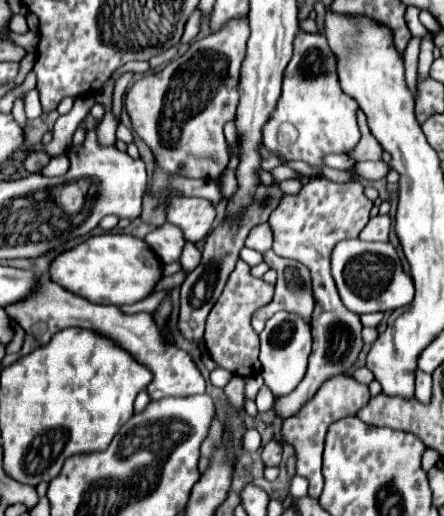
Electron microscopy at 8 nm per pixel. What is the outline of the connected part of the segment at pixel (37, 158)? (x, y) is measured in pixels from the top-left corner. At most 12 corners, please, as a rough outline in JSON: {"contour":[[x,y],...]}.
{"contour":[[34,151],[24,161],[30,173],[40,173],[48,159],[44,151]]}

